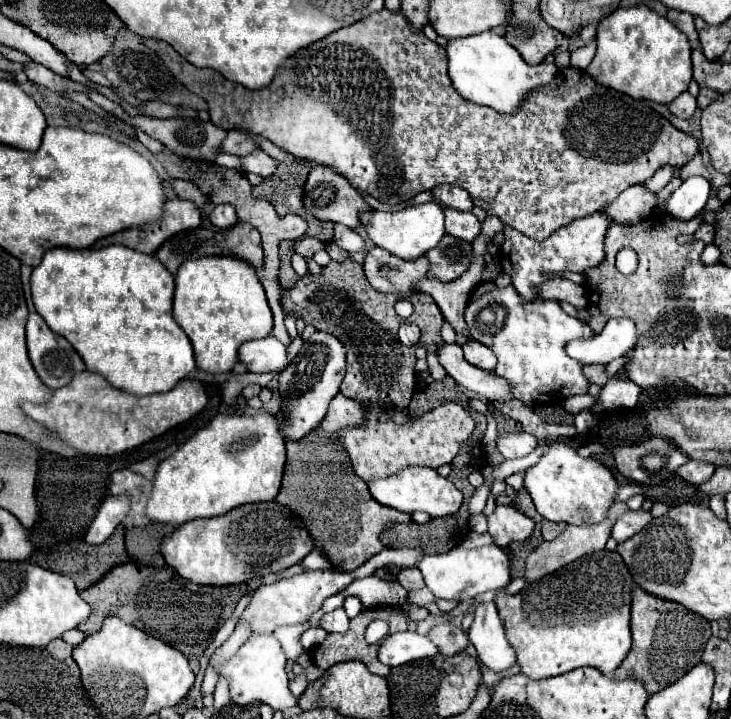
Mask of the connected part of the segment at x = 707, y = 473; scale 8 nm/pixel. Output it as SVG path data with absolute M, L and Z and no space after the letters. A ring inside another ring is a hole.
M689 460L689 462L685 462L683 466L677 468L677 474L679 474L683 480L687 480L687 482L691 482L691 484L695 484L695 486L707 482L707 480L713 476L713 472L715 472L715 466L713 466L713 464L709 464L709 462L699 462L699 460Z

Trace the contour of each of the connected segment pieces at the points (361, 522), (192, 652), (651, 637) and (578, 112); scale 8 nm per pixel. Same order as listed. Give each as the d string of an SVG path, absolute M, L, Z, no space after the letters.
M341 392L331 400L325 418L317 430L311 430L301 442L287 442L287 464L283 474L283 486L277 494L277 502L291 508L307 524L315 548L321 548L333 566L343 566L345 572L355 570L367 562L373 554L381 552L385 546L379 536L385 528L393 524L409 524L411 516L389 506L381 506L369 496L367 484L351 468L349 454L341 446L339 432L343 428L363 426L367 420L365 408L345 398Z
M119 564L103 576L103 580L81 590L81 598L91 604L91 618L81 622L79 630L93 634L101 628L107 616L117 616L127 624L171 644L181 650L191 664L191 670L199 674L201 660L207 646L213 642L217 630L231 618L237 602L245 596L247 584L231 586L199 586L181 578L173 568L151 568L141 564Z
M639 586L633 588L633 604L631 604L631 632L633 646L621 666L613 672L613 678L627 680L639 670L639 682L645 686L647 694L657 694L669 684L677 682L685 676L693 666L701 662L703 648L711 638L711 626L699 614L689 612L677 602L655 598L643 592Z
M381 10L377 14L371 14L369 18L355 22L353 26L345 26L341 30L335 30L333 34L325 36L323 40L313 42L311 46L305 46L301 50L297 50L297 54L289 56L279 72L275 74L273 82L261 90L247 90L241 84L229 82L227 78L223 78L217 70L211 68L197 68L193 64L189 64L181 54L177 54L167 42L163 40L153 40L153 38L141 38L141 42L145 42L145 46L149 46L153 52L157 52L157 56L165 62L165 66L169 68L169 72L193 94L201 96L207 106L209 106L209 116L211 122L217 124L219 128L231 130L231 128L241 128L241 130L249 130L253 134L259 134L267 140L271 140L273 144L281 146L283 150L295 154L297 158L305 158L305 160L315 160L323 166L331 166L335 168L339 174L343 174L353 186L357 186L359 190L375 196L381 202L387 204L399 204L399 202L407 202L413 196L417 196L423 190L433 190L439 184L455 184L465 188L471 194L473 202L481 202L475 204L479 208L483 208L489 216L497 216L503 224L513 226L515 230L523 232L525 236L533 238L533 240L547 240L557 228L567 226L569 222L573 222L575 218L585 218L597 210L601 210L603 206L607 206L609 202L613 202L613 198L617 198L617 194L621 194L625 188L633 186L633 184L643 184L647 178L651 178L661 166L671 164L671 166L685 166L697 152L699 140L695 140L695 136L689 136L677 128L671 126L669 120L665 120L663 116L659 116L657 112L645 112L645 108L633 100L631 96L625 96L621 92L609 90L597 82L591 80L591 76L579 68L565 68L559 70L559 74L555 76L555 80L535 92L529 94L527 102L523 104L523 108L517 114L497 114L493 108L485 108L479 104L473 104L465 98L461 98L451 82L449 82L449 74L447 74L447 54L445 48L441 48L437 42L429 40L423 32L415 30L413 26L407 24L405 16L401 12L389 12L389 10Z

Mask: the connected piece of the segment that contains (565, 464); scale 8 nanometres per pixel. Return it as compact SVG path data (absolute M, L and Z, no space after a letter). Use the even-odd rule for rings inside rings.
M549 444L547 454L525 472L525 490L531 494L537 512L549 522L567 524L597 524L605 518L617 496L617 480L607 466L595 458L581 458L567 444Z

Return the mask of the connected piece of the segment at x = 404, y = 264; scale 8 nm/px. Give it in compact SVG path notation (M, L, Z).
M373 246L363 260L363 270L369 284L377 292L393 294L397 298L409 298L411 292L419 290L415 282L419 278L427 278L429 260L421 256L409 262L389 254L387 250L381 250L379 246Z

